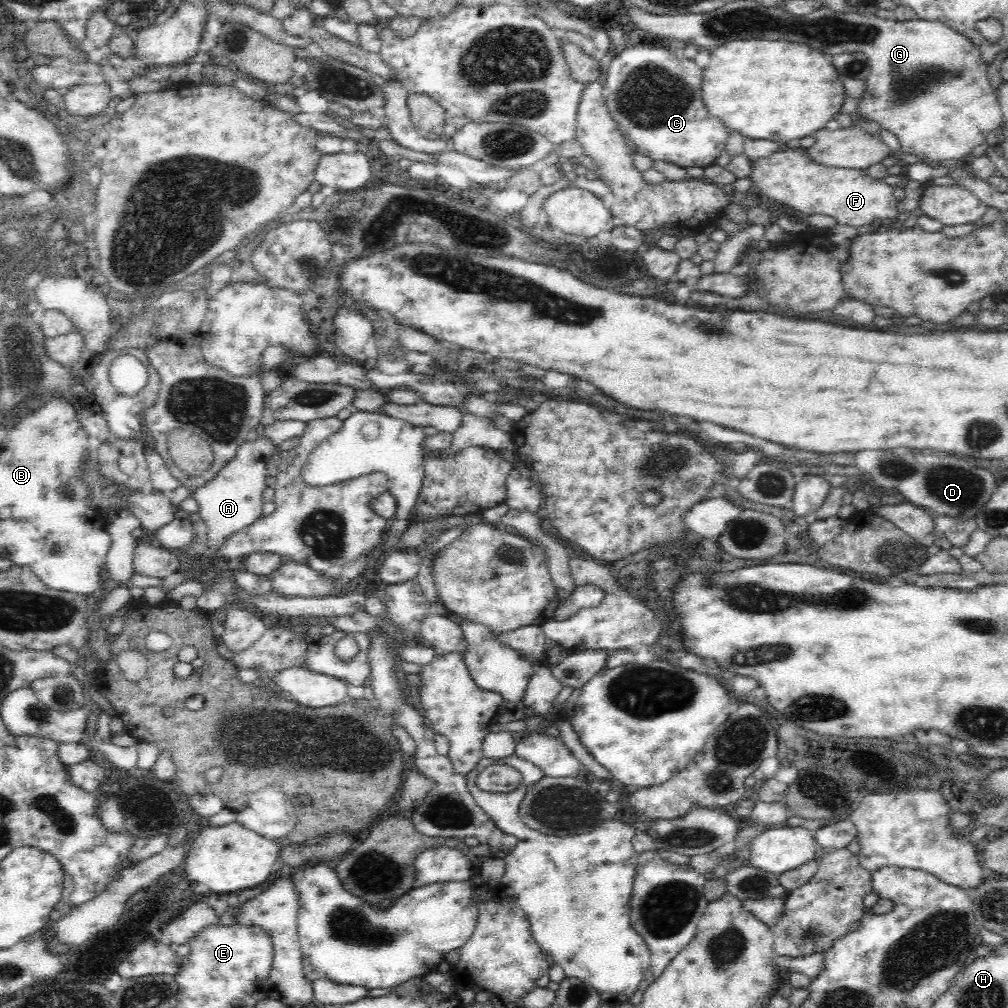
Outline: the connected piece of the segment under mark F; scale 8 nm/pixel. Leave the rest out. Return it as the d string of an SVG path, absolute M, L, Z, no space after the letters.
M802 148L786 152L780 150L768 158L753 160L752 166L754 169L750 178L758 186L758 190L768 198L798 210L800 214L832 216L837 224L860 228L883 218L896 221L899 213L896 211L899 200L892 195L895 187L872 179L866 169L834 168L816 164Z

